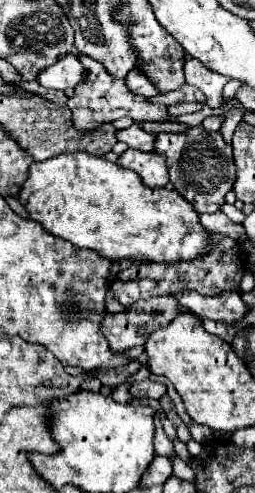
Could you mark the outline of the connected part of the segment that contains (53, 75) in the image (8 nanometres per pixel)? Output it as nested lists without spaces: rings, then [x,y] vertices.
[[[69,53],[67,57],[43,69],[37,75],[39,85],[43,85],[45,89],[61,89],[61,91],[65,91],[67,87],[75,87],[81,79],[83,79],[83,67],[73,53]]]

